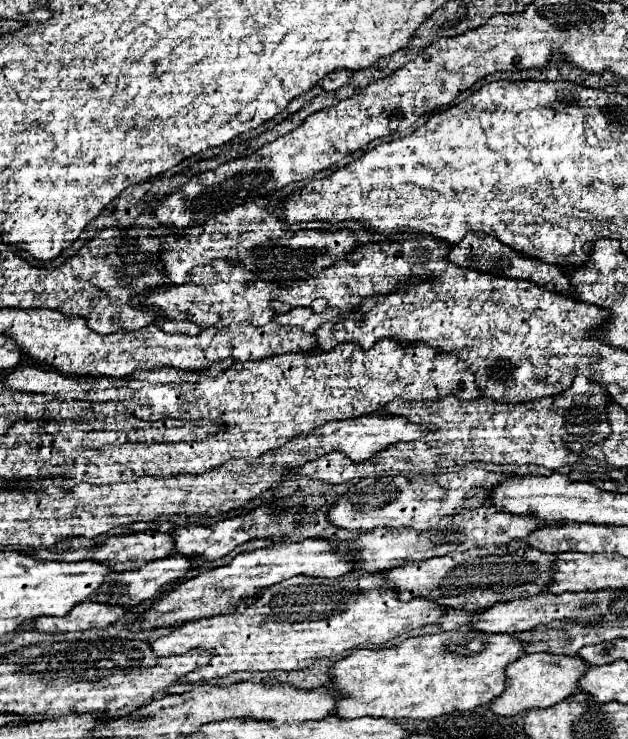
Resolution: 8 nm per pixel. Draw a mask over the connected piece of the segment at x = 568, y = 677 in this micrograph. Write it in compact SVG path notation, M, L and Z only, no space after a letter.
M552 653L522 655L512 665L506 667L506 687L490 703L490 711L496 715L518 715L530 709L546 709L566 699L568 695L578 693L578 679L586 673L586 663L578 657L552 657Z

